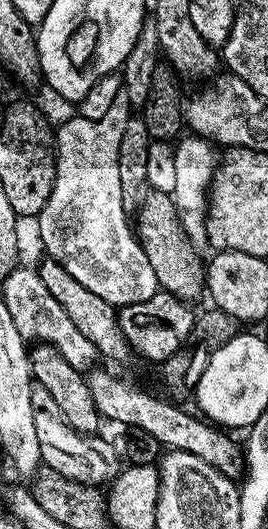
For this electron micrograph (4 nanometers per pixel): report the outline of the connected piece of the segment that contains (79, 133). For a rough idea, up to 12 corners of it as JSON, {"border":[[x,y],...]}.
{"border":[[123,93],[58,124],[39,239],[120,309],[160,290],[123,207]]}

